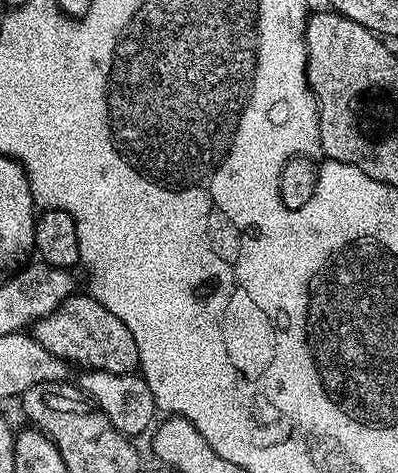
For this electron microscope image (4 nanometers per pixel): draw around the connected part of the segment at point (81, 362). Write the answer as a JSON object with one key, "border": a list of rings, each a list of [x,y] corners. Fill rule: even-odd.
{"border":[[[75,293],[61,302],[53,312],[34,323],[32,336],[48,352],[63,358],[68,364],[74,362],[86,370],[103,370],[113,374],[133,374],[139,369],[140,356],[136,352],[134,333],[104,304],[100,304],[89,293]]]}

